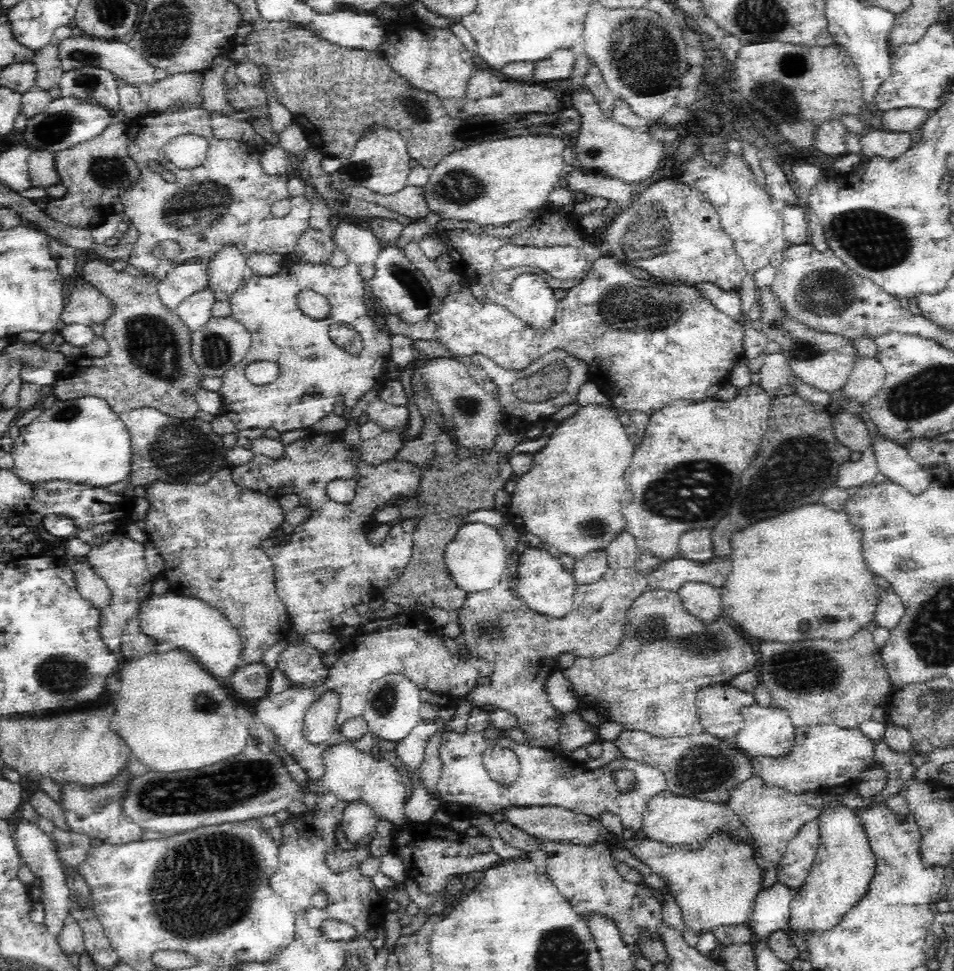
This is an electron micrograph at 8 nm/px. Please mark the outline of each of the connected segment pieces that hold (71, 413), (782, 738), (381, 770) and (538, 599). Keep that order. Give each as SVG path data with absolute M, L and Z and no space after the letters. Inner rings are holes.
M96 396L55 400L50 408L42 409L30 424L20 428L18 438L12 442L10 454L15 462L13 472L22 484L63 480L72 484L103 487L124 480L131 472L131 436L126 425L105 400Z
M758 703L741 708L743 727L739 729L733 743L750 757L764 755L777 757L789 753L795 741L795 726L782 707L762 707Z
M352 741L333 744L323 752L326 776L322 785L328 787L340 802L363 802L372 807L377 819L390 820L397 828L407 824L405 817L405 788L401 775L388 761L376 752L365 753L354 747Z
M528 548L520 556L519 565L513 568L513 571L518 579L516 596L528 605L530 611L552 619L562 619L567 616L573 604L577 585L572 580L571 572L566 572L556 558L545 551Z

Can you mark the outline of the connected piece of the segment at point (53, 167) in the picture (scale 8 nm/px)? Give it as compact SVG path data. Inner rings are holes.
M31 148L28 158L29 177L32 185L38 188L52 188L62 181L57 169L57 154L50 150Z

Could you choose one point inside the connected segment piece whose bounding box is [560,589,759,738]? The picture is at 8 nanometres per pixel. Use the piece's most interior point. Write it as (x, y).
(648, 682)

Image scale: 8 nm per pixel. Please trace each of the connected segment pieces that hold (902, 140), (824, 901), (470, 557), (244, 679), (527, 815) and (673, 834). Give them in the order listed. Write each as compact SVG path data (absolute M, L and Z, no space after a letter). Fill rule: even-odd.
M871 129L860 138L860 157L864 160L880 157L896 160L913 146L910 133L890 133Z
M846 802L822 806L815 822L819 848L804 886L792 900L790 929L803 934L806 929L828 931L870 892L876 874L876 855L868 839L861 813Z
M463 523L446 543L443 553L443 568L456 587L464 592L474 593L490 590L501 582L509 568L508 556L500 531L486 523Z
M260 660L255 663L242 664L230 680L233 696L242 700L261 699L270 693L272 669Z
M506 807L500 812L504 822L511 824L534 838L544 837L552 840L573 840L578 843L589 843L598 837L606 837L612 841L613 846L617 845L616 837L608 833L608 831L602 826L600 822L596 823L587 816L582 816L572 812L571 810L560 808L560 807Z
M668 789L649 797L643 816L643 832L646 838L670 843L690 844L698 848L706 837L716 828L727 828L737 837L749 837L750 833L733 813L730 807L722 806L714 801L698 800L689 796L678 796Z

